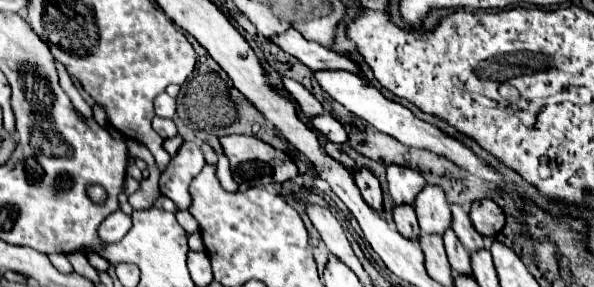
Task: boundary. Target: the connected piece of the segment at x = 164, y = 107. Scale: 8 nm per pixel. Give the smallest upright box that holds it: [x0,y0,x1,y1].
[154,92,176,119]

